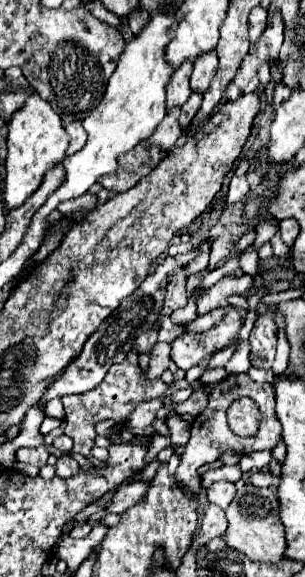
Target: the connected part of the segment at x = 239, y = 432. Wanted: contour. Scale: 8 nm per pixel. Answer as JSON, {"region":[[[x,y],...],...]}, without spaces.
{"region":[[[248,396],[234,400],[228,408],[228,426],[236,436],[242,436],[242,438],[254,436],[258,432],[260,420],[262,420],[260,408]]]}

